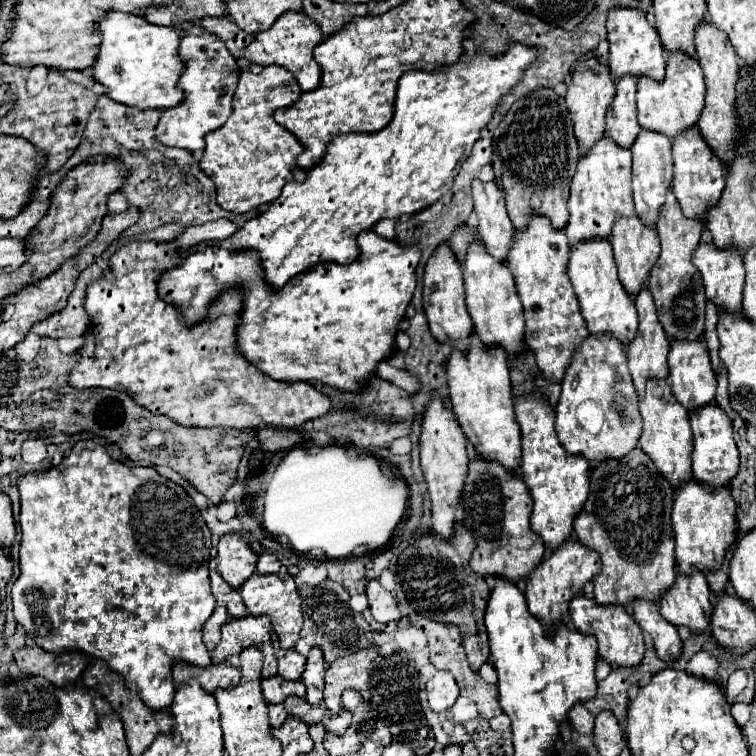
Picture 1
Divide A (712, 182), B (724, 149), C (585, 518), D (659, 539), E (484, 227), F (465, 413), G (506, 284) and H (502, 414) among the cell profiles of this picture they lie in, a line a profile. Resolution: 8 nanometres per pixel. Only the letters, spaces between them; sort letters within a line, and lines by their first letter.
A
B
C D
E
F H
G

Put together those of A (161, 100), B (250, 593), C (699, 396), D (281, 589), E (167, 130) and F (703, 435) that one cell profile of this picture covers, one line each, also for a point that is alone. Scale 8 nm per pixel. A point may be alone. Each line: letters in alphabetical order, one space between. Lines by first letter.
A
B D
C
E
F

